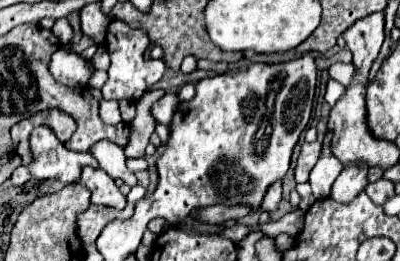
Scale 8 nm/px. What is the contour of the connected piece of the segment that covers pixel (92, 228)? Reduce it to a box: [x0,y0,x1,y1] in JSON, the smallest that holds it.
[77,204,133,244]

